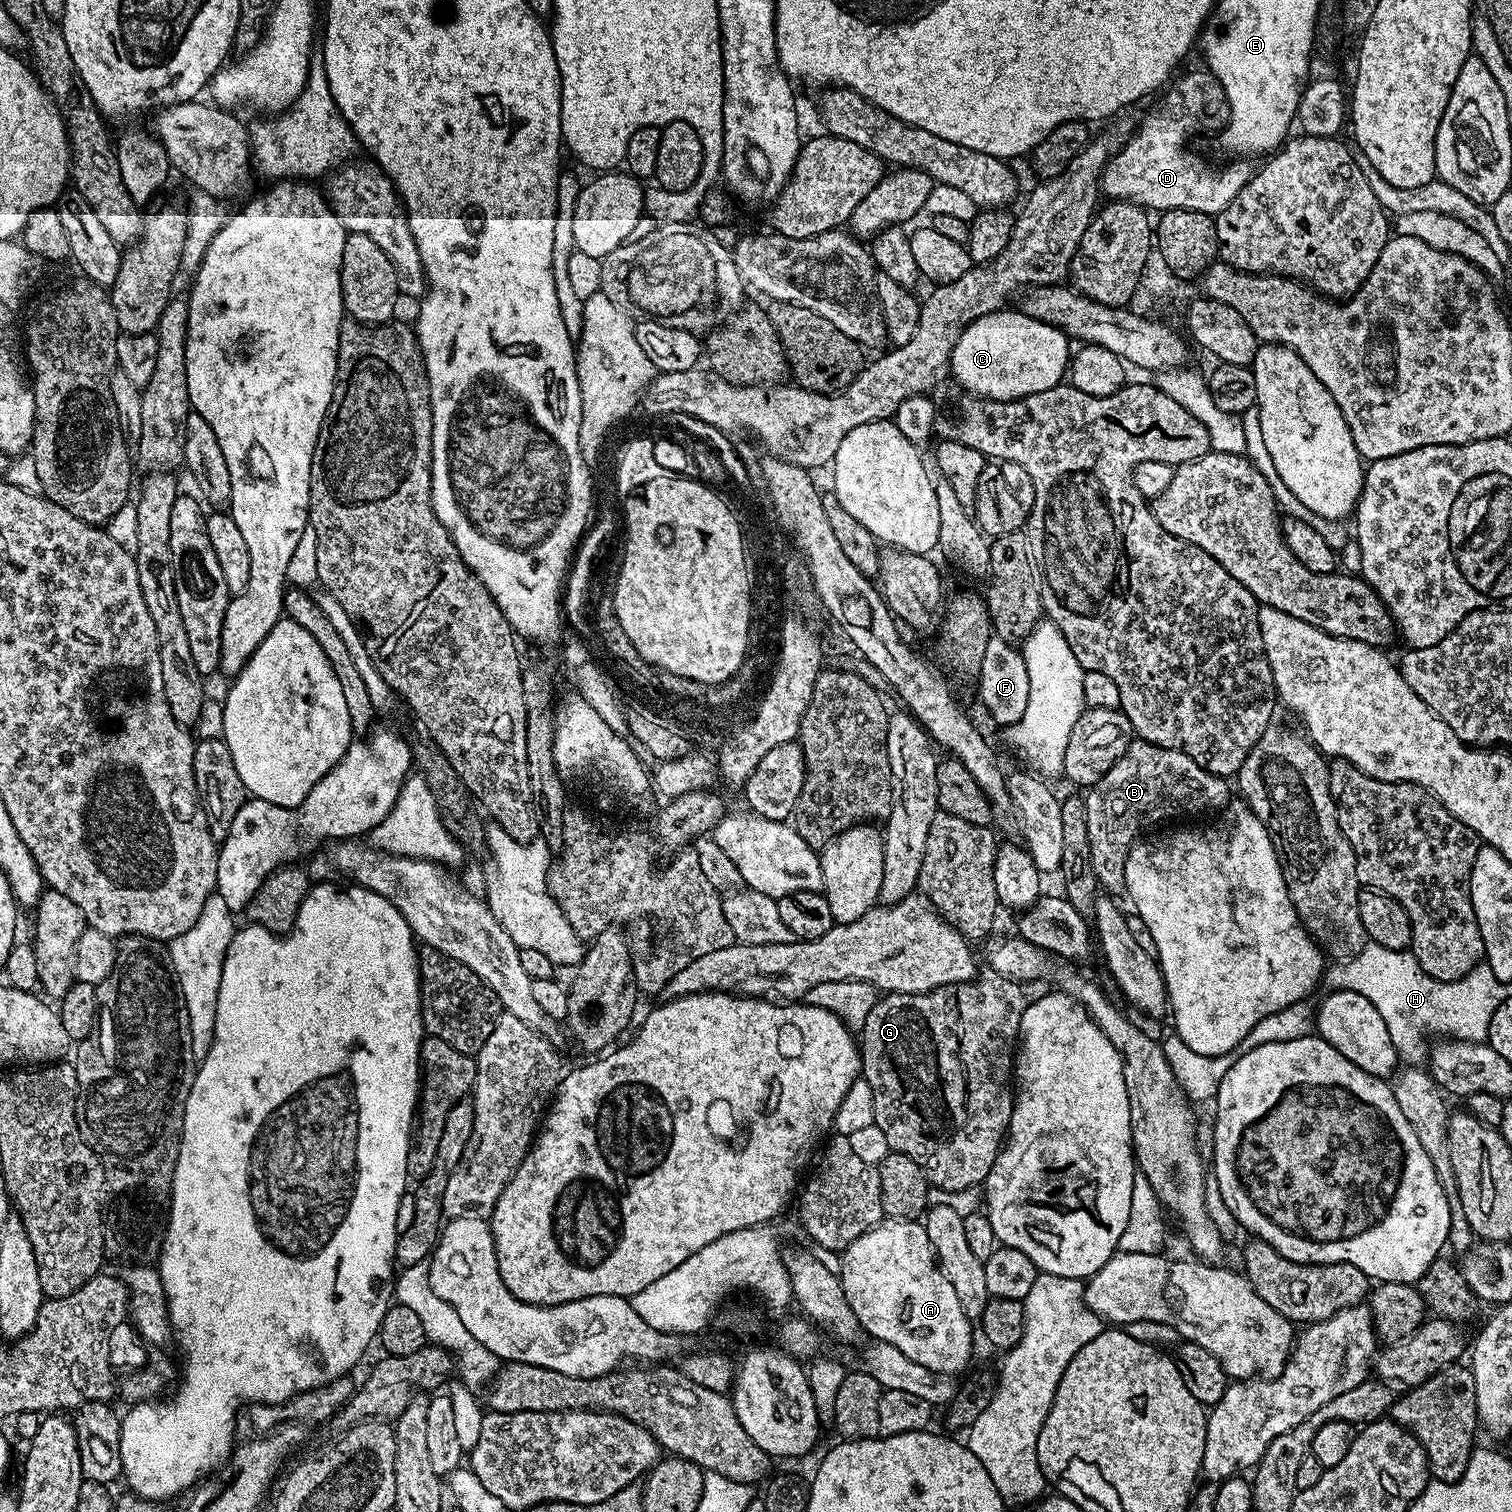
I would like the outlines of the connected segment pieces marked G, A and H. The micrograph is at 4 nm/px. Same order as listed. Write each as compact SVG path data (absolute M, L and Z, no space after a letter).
M984 970L971 982L966 984L951 984L935 988L932 992L918 994L902 994L889 992L881 995L875 1006L866 1014L866 1022L858 1036L860 1050L860 1067L862 1078L870 1086L874 1094L874 1118L872 1122L886 1134L889 1152L906 1154L906 1158L914 1158L918 1166L928 1176L929 1185L933 1189L941 1188L944 1192L964 1192L967 1188L983 1185L984 1179L990 1174L990 1166L994 1166L996 1156L1008 1135L1008 1123L1012 1117L1012 1101L1014 1099L1014 1053L1018 1048L1020 1023L1022 1014L1037 1000L1050 991L1047 979L1012 980L1008 976L999 976L997 972Z
M919 1219L881 1220L876 1227L844 1249L842 1259L844 1261L838 1267L838 1275L846 1294L846 1302L850 1302L861 1329L871 1339L898 1346L906 1358L914 1358L914 1362L922 1362L922 1366L935 1372L957 1374L967 1366L972 1356L974 1324L966 1318L962 1306L958 1306L958 1294L954 1294L954 1286L950 1286L940 1271L930 1238Z
M1371 942L1364 945L1363 950L1361 950L1352 960L1343 961L1343 963L1336 962L1327 969L1326 972L1326 984L1328 980L1328 988L1332 990L1339 990L1345 988L1351 992L1357 992L1362 994L1362 998L1370 998L1370 1002L1374 1002L1374 1010L1378 1010L1378 1014L1382 1014L1382 1022L1386 1022L1386 1030L1390 1030L1390 1038L1394 1042L1396 1047L1397 1057L1401 1061L1407 1062L1412 1066L1420 1066L1425 1063L1426 1060L1426 1044L1424 1048L1424 1035L1427 1032L1433 1032L1433 1037L1436 1038L1451 1038L1453 1040L1465 1040L1466 1042L1474 1042L1475 1044L1487 1041L1488 1031L1490 1030L1490 1018L1494 1014L1494 1010L1498 1010L1498 1006L1502 1006L1504 1000L1509 999L1510 988L1509 985L1498 982L1498 978L1494 978L1494 970L1490 970L1490 966L1483 962L1476 965L1470 971L1464 975L1460 980L1435 980L1430 978L1430 974L1426 974L1426 970L1422 970L1422 966L1418 962L1418 958L1410 950L1405 950L1399 952L1398 950L1390 950L1389 948L1383 948L1377 944Z

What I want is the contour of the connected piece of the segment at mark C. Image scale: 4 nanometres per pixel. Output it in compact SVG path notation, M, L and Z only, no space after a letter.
M1003 308L976 319L955 343L949 360L950 374L973 397L1012 401L1052 389L1065 379L1072 354L1069 337L1060 328L1034 319L1023 310L1009 310Z

